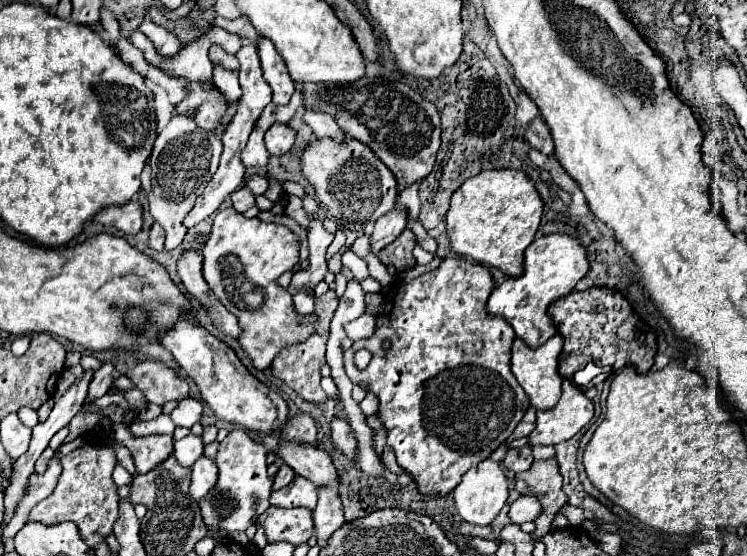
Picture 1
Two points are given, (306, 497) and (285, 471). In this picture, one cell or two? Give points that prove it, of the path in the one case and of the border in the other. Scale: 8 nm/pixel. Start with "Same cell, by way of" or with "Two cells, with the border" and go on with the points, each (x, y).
Two cells, with the border (273, 491), (281, 490), (282, 488), (289, 486), (297, 478), (297, 476)

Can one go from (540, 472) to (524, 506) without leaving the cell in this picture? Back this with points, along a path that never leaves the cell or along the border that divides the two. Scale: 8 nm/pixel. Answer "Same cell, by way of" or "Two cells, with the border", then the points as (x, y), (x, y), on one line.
Two cells, with the border (521, 495), (536, 497), (538, 499), (538, 502), (540, 502), (540, 504), (543, 506), (542, 515), (538, 519), (535, 519), (535, 521)

